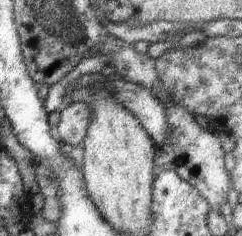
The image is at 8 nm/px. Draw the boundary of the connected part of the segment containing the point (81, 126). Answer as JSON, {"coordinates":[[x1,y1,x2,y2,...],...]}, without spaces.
{"coordinates":[[73,102,59,114,55,136,69,145,82,145,91,121,91,107,83,102]]}

